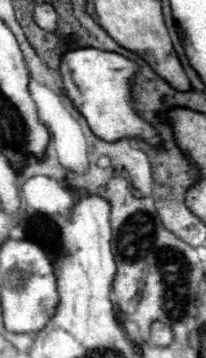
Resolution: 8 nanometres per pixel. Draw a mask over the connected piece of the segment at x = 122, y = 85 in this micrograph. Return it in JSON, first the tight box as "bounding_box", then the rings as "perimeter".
{"bounding_box":[60,46,160,144],"perimeter":[[[74,46],[68,48],[60,58],[60,76],[68,100],[84,116],[90,130],[106,142],[114,142],[120,138],[144,138],[150,144],[160,142],[156,130],[132,110],[130,78],[136,70],[138,66],[132,60],[116,52],[106,52],[98,48]]]}

